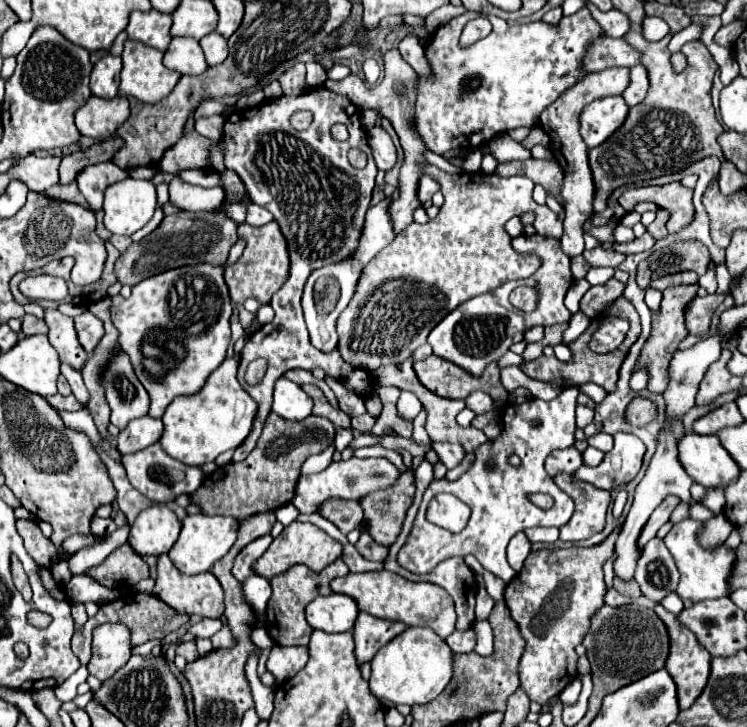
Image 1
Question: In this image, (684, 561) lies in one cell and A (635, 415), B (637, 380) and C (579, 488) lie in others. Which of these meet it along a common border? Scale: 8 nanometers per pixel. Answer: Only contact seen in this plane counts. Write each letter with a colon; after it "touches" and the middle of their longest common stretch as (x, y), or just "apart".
A: apart
B: apart
C: apart

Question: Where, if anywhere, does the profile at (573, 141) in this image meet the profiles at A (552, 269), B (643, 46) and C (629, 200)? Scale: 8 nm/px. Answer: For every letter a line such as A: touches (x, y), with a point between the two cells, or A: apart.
A: touches (562, 250)
B: touches (592, 180)
C: apart

